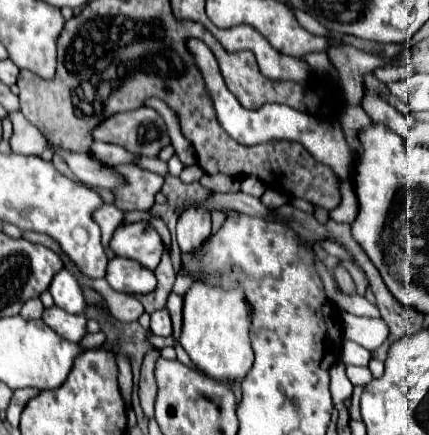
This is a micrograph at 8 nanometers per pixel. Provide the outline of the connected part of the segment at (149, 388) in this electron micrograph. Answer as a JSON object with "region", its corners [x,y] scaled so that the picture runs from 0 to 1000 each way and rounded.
{"region":[[[357,802],[352,811],[343,811],[333,844],[329,844],[329,876],[324,876],[324,917],[329,917],[329,940],[333,949],[352,963],[357,959],[357,931],[361,931],[361,908],[366,908],[366,885],[357,871],[357,844],[361,830],[371,821],[371,807]]]}

